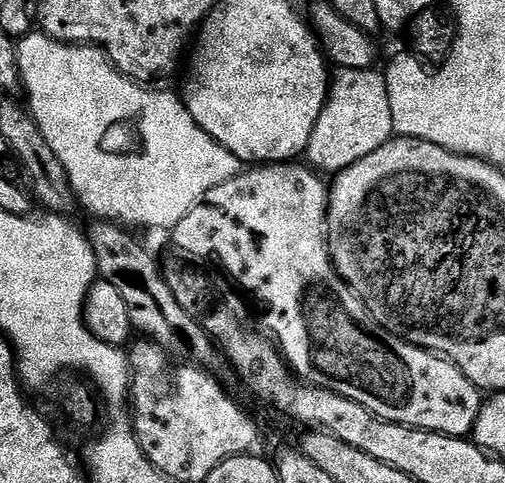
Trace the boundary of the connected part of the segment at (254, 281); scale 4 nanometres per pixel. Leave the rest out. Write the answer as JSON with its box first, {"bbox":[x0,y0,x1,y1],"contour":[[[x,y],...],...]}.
{"bbox":[171,164,483,438],"contour":[[[257,164],[252,168],[246,169],[237,175],[236,178],[227,180],[223,184],[219,184],[219,188],[211,188],[211,192],[207,192],[200,200],[191,208],[191,212],[187,212],[187,216],[183,216],[183,220],[179,220],[179,224],[174,226],[171,231],[173,242],[185,254],[190,254],[193,258],[210,258],[213,262],[218,262],[255,301],[261,306],[269,306],[269,311],[265,314],[265,326],[275,333],[281,334],[290,326],[295,333],[301,334],[305,330],[305,334],[309,337],[309,346],[313,349],[313,362],[330,378],[331,381],[337,382],[335,385],[336,393],[343,398],[350,398],[359,404],[363,404],[363,408],[367,408],[375,416],[379,416],[388,422],[395,424],[403,424],[411,426],[415,430],[436,430],[438,434],[450,434],[452,438],[463,438],[473,433],[473,425],[479,416],[483,405],[482,391],[477,389],[477,385],[471,380],[467,380],[467,376],[463,376],[463,372],[453,362],[448,362],[446,358],[442,358],[436,354],[432,354],[430,350],[425,350],[421,346],[413,346],[409,342],[400,340],[390,341],[390,346],[385,342],[380,342],[373,334],[368,334],[339,303],[333,299],[333,294],[325,285],[328,284],[329,278],[325,274],[332,275],[334,273],[333,263],[329,257],[329,240],[327,237],[327,207],[329,205],[329,195],[327,193],[326,183],[321,183],[316,178],[314,171],[308,165],[293,166],[297,164]]]}

